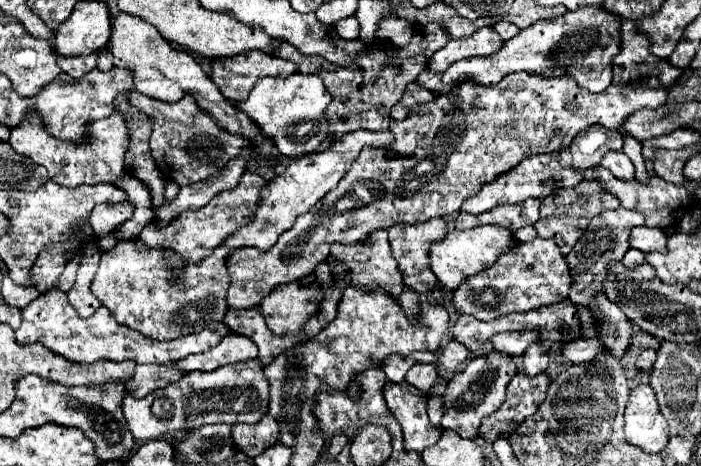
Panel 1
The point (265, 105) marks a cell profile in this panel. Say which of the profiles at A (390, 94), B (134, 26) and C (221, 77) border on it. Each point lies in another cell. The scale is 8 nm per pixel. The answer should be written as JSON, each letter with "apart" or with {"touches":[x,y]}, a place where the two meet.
{"A":{"touches":[327,91]},"B":{"touches":[244,112]},"C":{"touches":[264,77]}}

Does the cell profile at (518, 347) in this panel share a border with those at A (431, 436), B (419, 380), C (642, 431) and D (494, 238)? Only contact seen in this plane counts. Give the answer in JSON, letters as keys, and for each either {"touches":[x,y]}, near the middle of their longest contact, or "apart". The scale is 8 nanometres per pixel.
{"A":"apart","B":"apart","C":"apart","D":"apart"}

